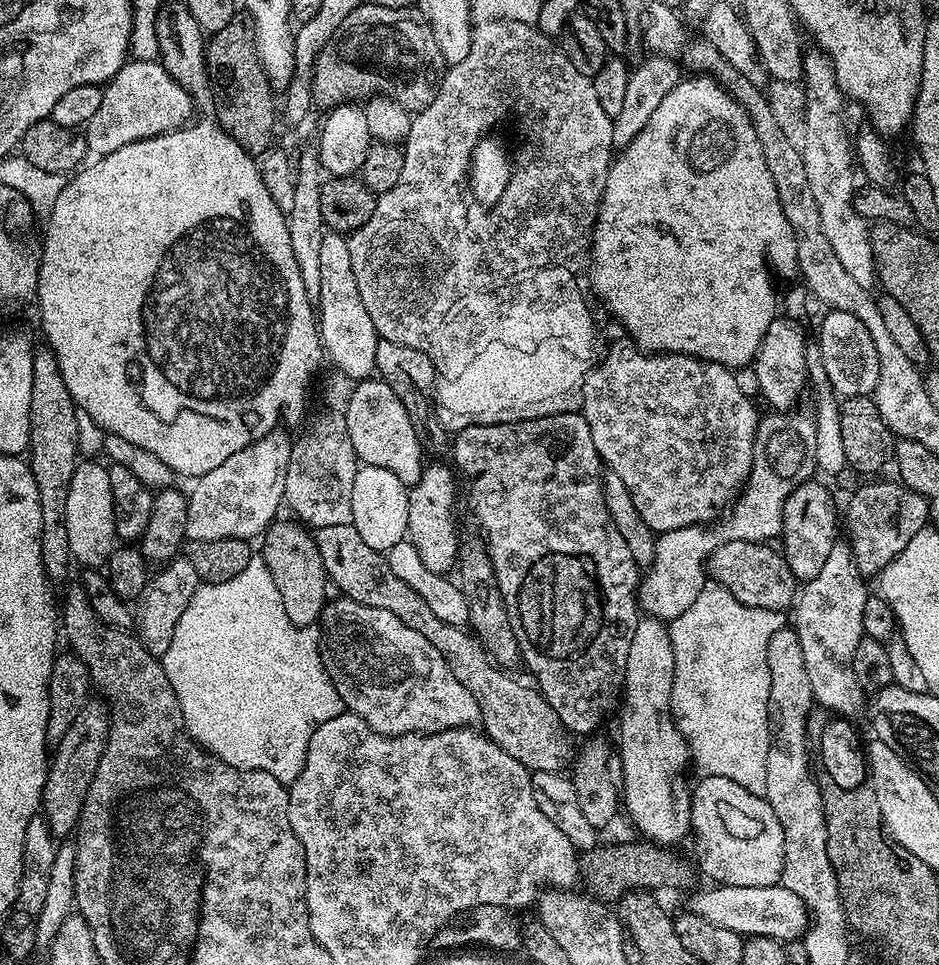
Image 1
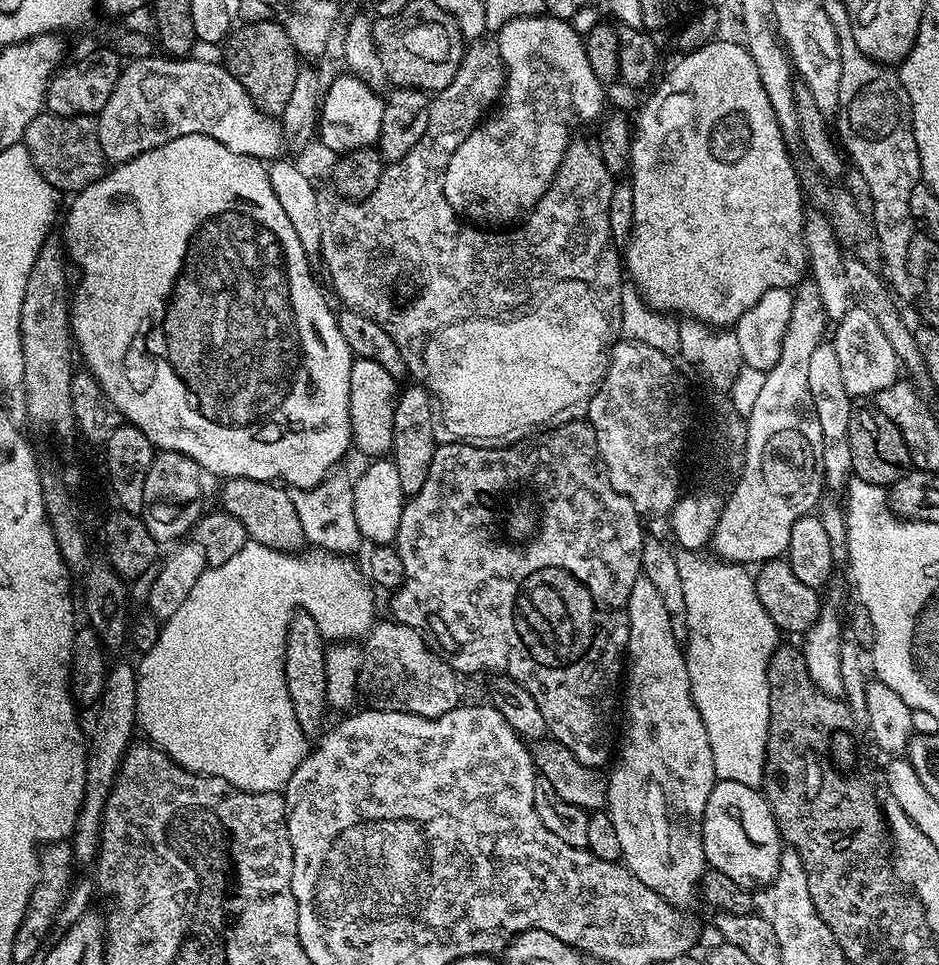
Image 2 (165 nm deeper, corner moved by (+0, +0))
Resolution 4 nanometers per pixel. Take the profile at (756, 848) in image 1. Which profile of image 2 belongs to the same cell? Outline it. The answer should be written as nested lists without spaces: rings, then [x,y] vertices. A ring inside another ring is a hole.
[[[717,780],[710,790],[710,798],[706,802],[704,811],[704,825],[702,826],[704,839],[704,859],[715,871],[726,874],[730,882],[738,882],[738,886],[752,890],[771,885],[776,879],[776,871],[780,868],[780,853],[782,841],[776,819],[767,799],[757,789],[742,786],[742,782],[733,780]]]

